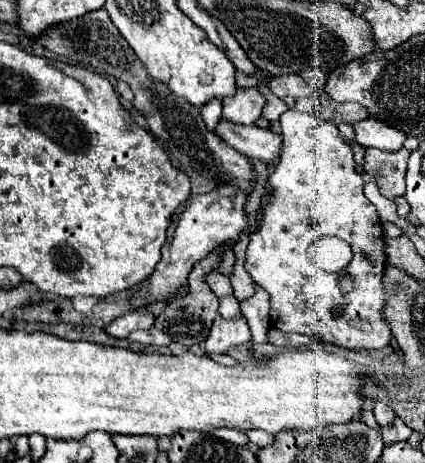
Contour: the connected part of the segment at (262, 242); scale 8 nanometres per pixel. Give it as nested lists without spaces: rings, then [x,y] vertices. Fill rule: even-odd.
[[[288,109],[279,121],[283,139],[282,163],[276,167],[274,173],[268,175],[266,183],[270,187],[270,197],[264,205],[260,225],[250,235],[250,243],[246,249],[248,273],[252,275],[256,285],[260,285],[270,295],[270,325],[286,333],[306,333],[346,349],[382,349],[392,339],[392,329],[382,315],[386,307],[386,293],[382,287],[386,265],[384,231],[376,207],[362,193],[364,181],[356,171],[352,147],[340,139],[338,127],[334,123],[316,119],[314,115],[302,115]],[[324,235],[340,237],[352,247],[354,257],[344,271],[352,279],[350,293],[340,291],[342,273],[326,273],[322,267],[312,263],[310,257],[306,257],[306,249],[310,249],[310,245]]]

